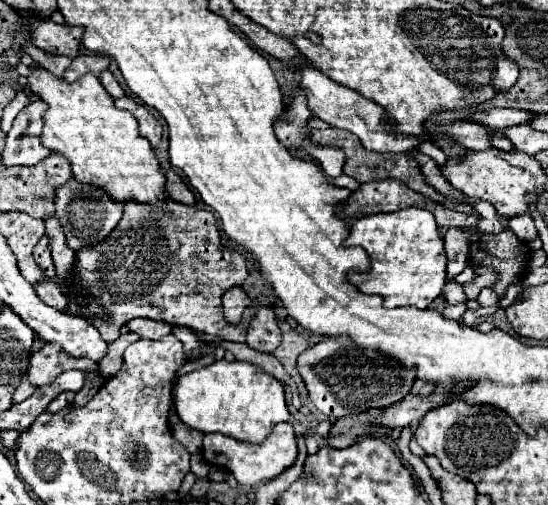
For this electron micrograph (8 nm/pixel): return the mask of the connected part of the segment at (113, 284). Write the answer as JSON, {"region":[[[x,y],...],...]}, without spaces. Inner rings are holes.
{"region":[[[168,200],[168,210],[172,216],[128,202],[120,224],[104,242],[76,252],[76,278],[80,278],[76,282],[86,288],[88,294],[96,294],[112,314],[112,320],[92,324],[106,342],[114,342],[120,326],[138,316],[172,326],[188,326],[232,342],[244,342],[252,314],[246,310],[238,326],[228,326],[218,308],[222,306],[222,292],[246,280],[246,260],[238,252],[222,246],[218,222],[210,210],[172,200]],[[186,302],[192,314],[186,314]]]}

